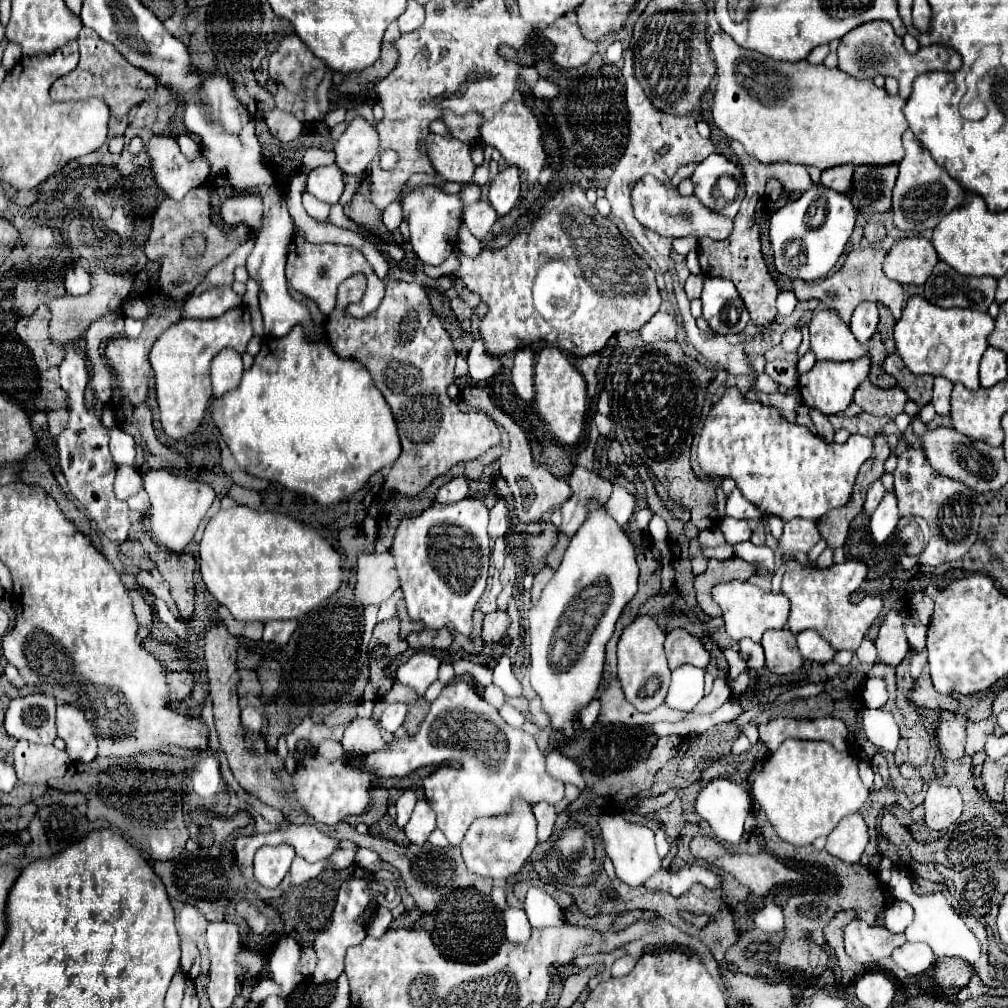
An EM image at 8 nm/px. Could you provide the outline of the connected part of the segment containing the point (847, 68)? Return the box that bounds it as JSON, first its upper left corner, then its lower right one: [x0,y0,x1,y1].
[837,20,961,98]

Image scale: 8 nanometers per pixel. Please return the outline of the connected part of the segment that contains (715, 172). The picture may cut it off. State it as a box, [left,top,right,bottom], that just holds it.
[693,154,745,218]

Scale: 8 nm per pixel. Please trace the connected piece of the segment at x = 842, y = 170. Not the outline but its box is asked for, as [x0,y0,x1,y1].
[821,166,855,192]

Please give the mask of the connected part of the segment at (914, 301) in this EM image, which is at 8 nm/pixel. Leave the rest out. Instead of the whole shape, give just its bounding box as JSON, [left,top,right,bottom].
[895,296,993,390]

